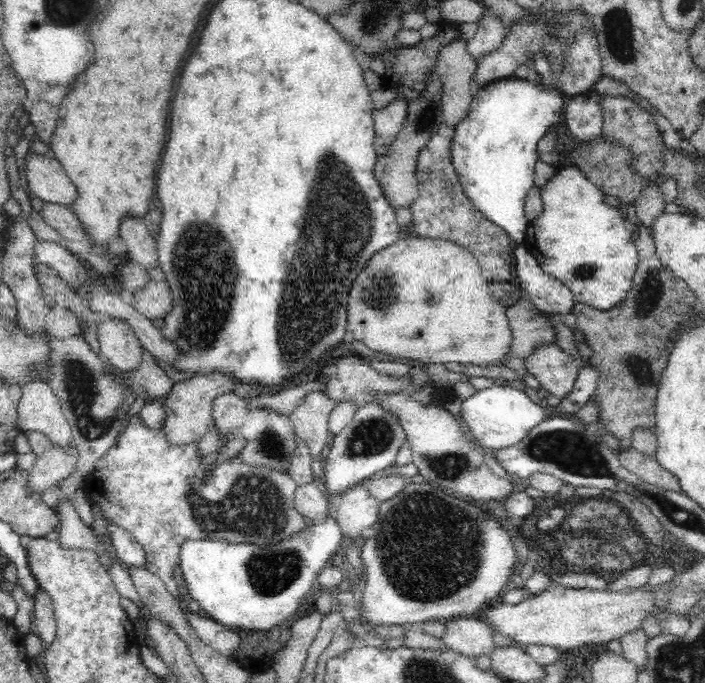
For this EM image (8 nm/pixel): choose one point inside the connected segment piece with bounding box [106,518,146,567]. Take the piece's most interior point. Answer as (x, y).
(130, 553)

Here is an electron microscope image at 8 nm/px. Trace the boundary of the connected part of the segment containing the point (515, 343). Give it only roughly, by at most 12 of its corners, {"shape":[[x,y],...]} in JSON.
{"shape":[[526,294],[505,310],[512,343],[496,364],[556,345],[556,323]]}

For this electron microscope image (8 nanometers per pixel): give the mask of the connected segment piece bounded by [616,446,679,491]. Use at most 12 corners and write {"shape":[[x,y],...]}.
{"shape":[[632,446],[616,452],[621,465],[640,480],[679,491],[678,480]]}

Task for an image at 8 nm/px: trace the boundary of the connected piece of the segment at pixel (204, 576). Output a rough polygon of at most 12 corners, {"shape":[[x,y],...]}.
{"shape":[[330,516],[266,545],[186,540],[201,613],[270,630],[309,600],[332,550]]}

